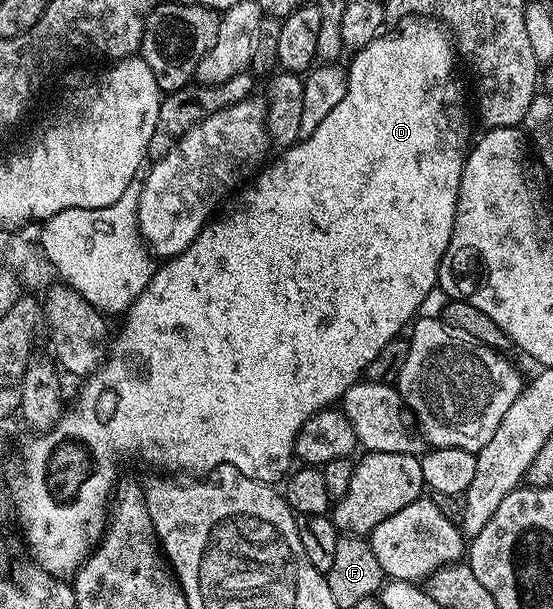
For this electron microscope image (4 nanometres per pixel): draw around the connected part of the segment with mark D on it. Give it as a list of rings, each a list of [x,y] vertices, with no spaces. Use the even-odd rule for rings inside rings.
[[[419,29],[417,31],[409,31],[395,37],[382,35],[373,40],[371,44],[363,49],[356,50],[351,61],[351,65],[347,67],[348,89],[347,94],[343,95],[338,106],[334,108],[319,123],[319,127],[311,133],[309,137],[298,140],[297,144],[289,146],[280,155],[274,156],[232,198],[233,206],[229,209],[226,217],[218,216],[211,219],[199,231],[199,235],[195,235],[195,239],[187,246],[182,253],[178,253],[175,257],[170,257],[164,262],[165,265],[153,278],[144,282],[143,288],[132,301],[129,306],[135,311],[129,313],[129,325],[122,331],[121,337],[111,337],[113,342],[113,357],[109,357],[109,365],[105,365],[105,373],[90,372],[84,378],[85,386],[81,389],[81,394],[77,397],[73,409],[66,408],[58,418],[55,425],[49,429],[51,436],[44,436],[43,439],[37,441],[38,445],[33,445],[37,454],[33,458],[33,465],[29,465],[29,481],[25,481],[25,485],[21,485],[21,521],[25,521],[22,525],[26,531],[30,532],[32,546],[28,556],[33,557],[37,565],[51,574],[62,579],[69,579],[76,574],[81,568],[81,557],[85,557],[85,549],[89,549],[89,545],[93,545],[93,537],[97,537],[97,529],[101,529],[101,497],[97,497],[97,493],[105,493],[105,489],[93,489],[93,457],[97,457],[97,453],[90,453],[87,448],[93,445],[93,449],[101,449],[101,453],[105,453],[105,449],[109,449],[109,453],[129,453],[129,449],[137,449],[137,453],[141,453],[141,457],[147,458],[147,466],[157,469],[170,469],[173,473],[209,473],[216,465],[221,465],[224,461],[237,461],[237,469],[242,478],[250,481],[268,481],[277,483],[282,480],[290,472],[291,466],[295,461],[294,449],[296,447],[296,437],[300,433],[300,429],[312,416],[315,416],[321,409],[330,408],[334,403],[340,402],[344,398],[348,389],[358,384],[365,376],[365,368],[367,363],[371,363],[371,359],[375,359],[375,355],[379,355],[379,351],[383,347],[387,347],[387,343],[398,340],[402,336],[401,328],[408,326],[410,322],[418,316],[421,304],[429,297],[432,289],[438,288],[437,272],[441,266],[443,255],[447,251],[447,243],[451,243],[451,231],[455,223],[455,211],[458,203],[458,189],[461,186],[462,167],[465,163],[469,142],[469,123],[467,121],[467,113],[463,105],[461,91],[453,73],[453,61],[455,62],[455,53],[450,40],[445,38],[435,29]],[[81,473],[87,473],[89,476],[89,485],[85,485],[85,481],[81,481]]]

